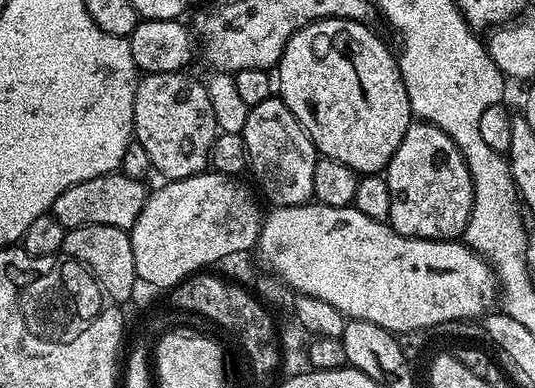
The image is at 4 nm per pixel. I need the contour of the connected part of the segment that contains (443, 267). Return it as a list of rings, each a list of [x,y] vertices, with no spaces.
[[[308,203],[299,206],[279,206],[270,208],[267,216],[261,222],[261,234],[255,246],[255,253],[261,256],[261,261],[268,272],[279,276],[288,283],[294,291],[300,295],[311,295],[315,299],[323,299],[323,303],[331,303],[335,311],[339,311],[346,319],[367,320],[377,324],[381,328],[389,330],[392,334],[410,333],[416,329],[432,329],[442,327],[448,321],[465,321],[468,317],[484,318],[485,314],[494,308],[493,300],[498,300],[499,286],[493,271],[493,266],[484,257],[469,248],[460,240],[455,241],[428,241],[427,239],[415,239],[404,237],[396,233],[389,224],[375,219],[367,219],[363,211],[344,205],[343,207],[327,207],[316,203]]]

